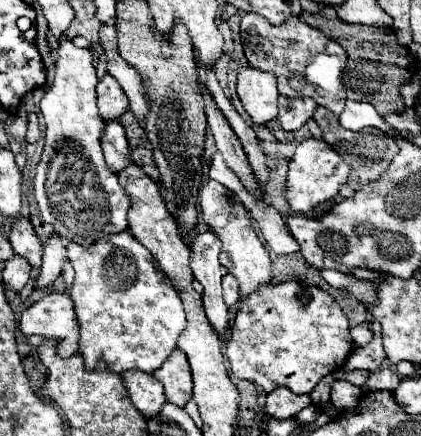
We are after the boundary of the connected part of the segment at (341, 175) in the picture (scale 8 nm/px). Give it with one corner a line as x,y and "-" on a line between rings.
315,138
303,140
295,148
293,158
289,160
285,198
291,206
291,210
299,212
299,214
307,214
319,202
331,200
339,192
339,186
347,182
349,170
351,170
351,166
347,162
343,162
341,154
337,154
337,150
333,150
333,146
327,144
325,140
315,140

